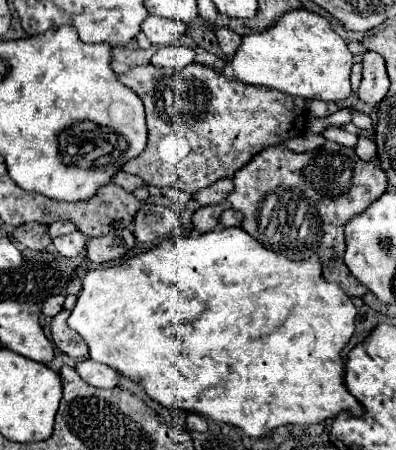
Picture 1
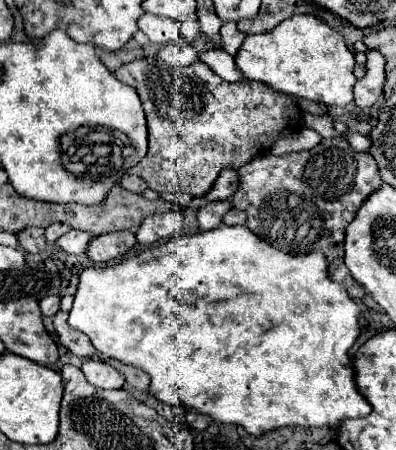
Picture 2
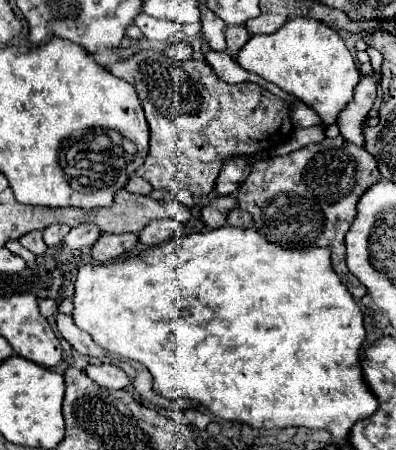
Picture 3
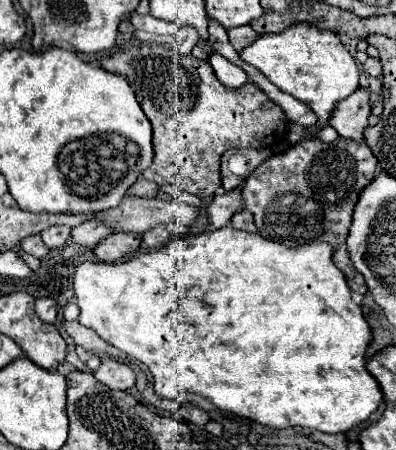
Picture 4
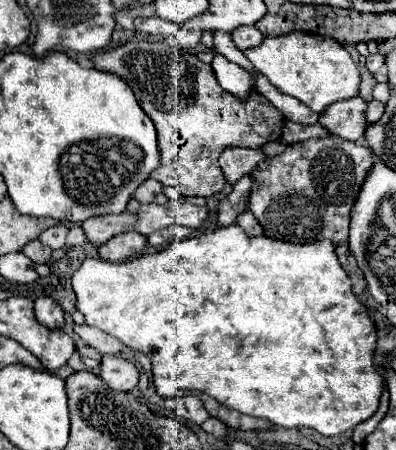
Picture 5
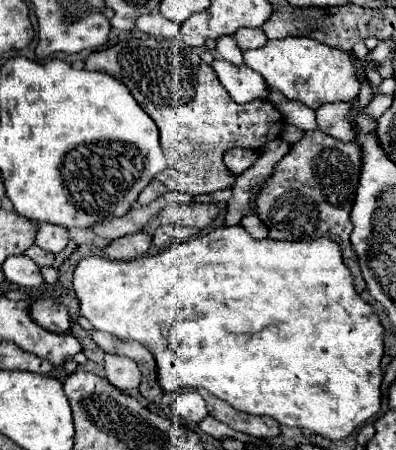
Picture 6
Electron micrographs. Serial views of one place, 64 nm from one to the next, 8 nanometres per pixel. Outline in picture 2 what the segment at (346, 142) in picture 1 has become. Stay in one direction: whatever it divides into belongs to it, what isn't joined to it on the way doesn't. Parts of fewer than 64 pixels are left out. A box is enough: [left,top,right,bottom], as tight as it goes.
[302,112,346,138]

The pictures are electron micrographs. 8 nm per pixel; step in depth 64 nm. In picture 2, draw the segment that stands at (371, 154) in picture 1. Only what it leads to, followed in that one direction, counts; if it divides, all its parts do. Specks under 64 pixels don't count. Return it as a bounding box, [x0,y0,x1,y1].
[346,132,372,152]

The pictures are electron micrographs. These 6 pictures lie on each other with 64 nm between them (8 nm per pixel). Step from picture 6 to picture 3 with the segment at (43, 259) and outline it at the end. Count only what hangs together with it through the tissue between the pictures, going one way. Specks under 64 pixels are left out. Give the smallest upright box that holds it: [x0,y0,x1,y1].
[18,230,46,254]

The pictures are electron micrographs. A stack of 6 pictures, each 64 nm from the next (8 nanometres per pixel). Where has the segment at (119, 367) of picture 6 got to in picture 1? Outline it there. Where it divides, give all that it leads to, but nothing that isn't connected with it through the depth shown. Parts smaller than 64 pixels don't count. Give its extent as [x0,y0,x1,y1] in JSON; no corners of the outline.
[74,358,120,388]

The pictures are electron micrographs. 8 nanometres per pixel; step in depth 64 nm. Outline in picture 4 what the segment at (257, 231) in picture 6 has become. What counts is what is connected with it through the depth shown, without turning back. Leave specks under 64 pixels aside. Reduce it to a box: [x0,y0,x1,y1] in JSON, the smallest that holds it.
[230,210,256,232]

